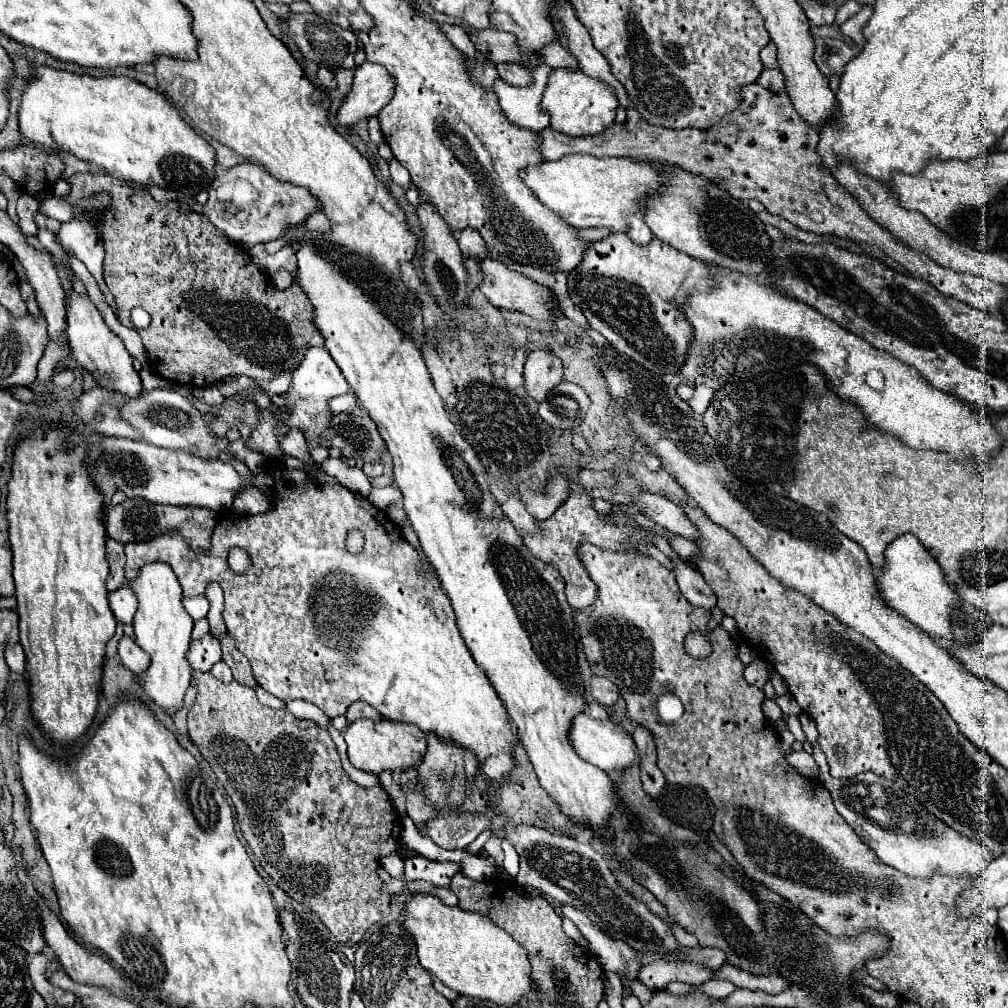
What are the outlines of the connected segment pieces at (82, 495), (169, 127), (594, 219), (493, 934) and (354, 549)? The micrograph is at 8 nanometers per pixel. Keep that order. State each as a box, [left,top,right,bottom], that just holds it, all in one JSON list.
[[7,427,115,743],[19,67,215,197],[521,155,663,245],[403,893,531,1007],[346,530,364,553]]

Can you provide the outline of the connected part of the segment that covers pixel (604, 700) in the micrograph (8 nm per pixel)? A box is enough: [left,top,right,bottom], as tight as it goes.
[591,677,621,707]

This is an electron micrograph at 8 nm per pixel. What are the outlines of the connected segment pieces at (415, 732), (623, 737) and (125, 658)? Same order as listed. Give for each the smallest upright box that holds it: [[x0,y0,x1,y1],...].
[[343,719,425,775],[571,713,641,771],[119,637,151,675]]

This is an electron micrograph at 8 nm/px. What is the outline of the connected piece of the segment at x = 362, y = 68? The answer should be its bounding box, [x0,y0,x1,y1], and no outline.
[337,61,395,127]

